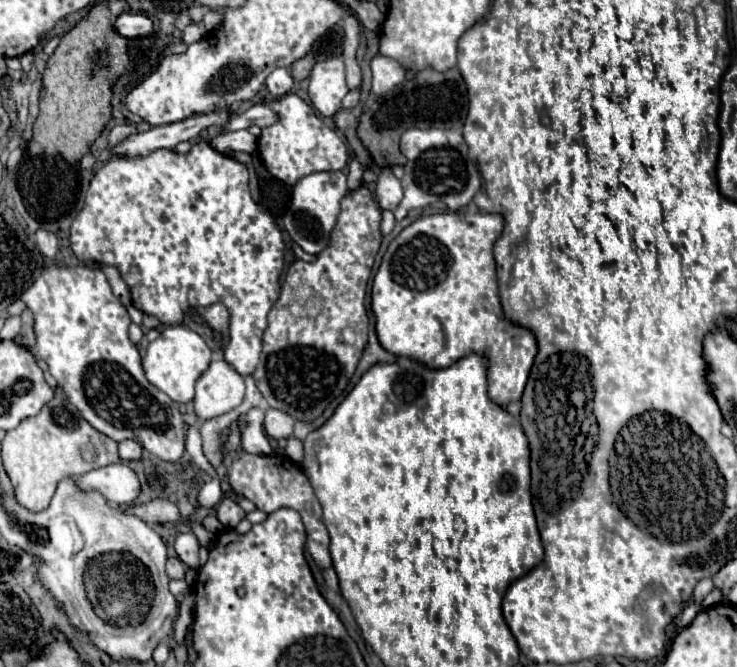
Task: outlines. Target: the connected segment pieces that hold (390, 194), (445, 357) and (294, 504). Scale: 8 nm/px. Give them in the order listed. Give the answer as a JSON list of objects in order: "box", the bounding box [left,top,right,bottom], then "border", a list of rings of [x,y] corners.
[{"box":[375,169,403,211],"border":[[[383,169],[377,179],[377,189],[375,189],[377,201],[383,211],[395,211],[399,201],[403,199],[403,187],[399,179],[391,173],[391,169]]]},{"box":[371,211,537,407],"border":[[[479,211],[439,213],[413,221],[391,241],[383,255],[379,271],[373,279],[371,309],[381,347],[397,357],[411,357],[429,369],[445,369],[453,361],[471,353],[487,357],[489,399],[499,407],[505,407],[511,401],[521,399],[529,369],[537,355],[537,343],[531,331],[509,323],[501,311],[493,259],[493,245],[501,231],[503,219],[499,215]]]},{"box":[223,415,331,569],"border":[[[245,415],[237,417],[233,423],[231,423],[230,432],[227,439],[225,439],[225,445],[223,449],[225,451],[231,451],[231,453],[237,453],[237,457],[233,459],[231,467],[229,467],[229,473],[227,473],[227,479],[231,483],[231,487],[235,489],[235,493],[247,497],[249,501],[253,501],[257,505],[257,509],[265,511],[265,513],[273,513],[281,507],[289,507],[289,509],[295,509],[305,527],[307,527],[307,549],[309,553],[313,555],[315,563],[323,569],[329,569],[331,567],[331,555],[329,555],[329,533],[321,521],[321,505],[313,493],[313,487],[309,485],[309,479],[305,477],[303,469],[299,469],[299,465],[295,465],[291,459],[287,459],[285,455],[249,455],[245,453],[241,447],[239,447],[239,441],[235,441],[233,438],[241,438],[242,431],[246,426]]]}]

